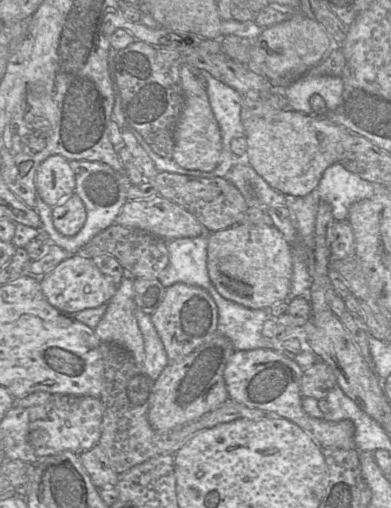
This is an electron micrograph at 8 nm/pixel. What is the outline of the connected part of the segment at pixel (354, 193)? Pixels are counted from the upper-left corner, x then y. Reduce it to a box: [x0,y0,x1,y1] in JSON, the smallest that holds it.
[316,162,375,221]

